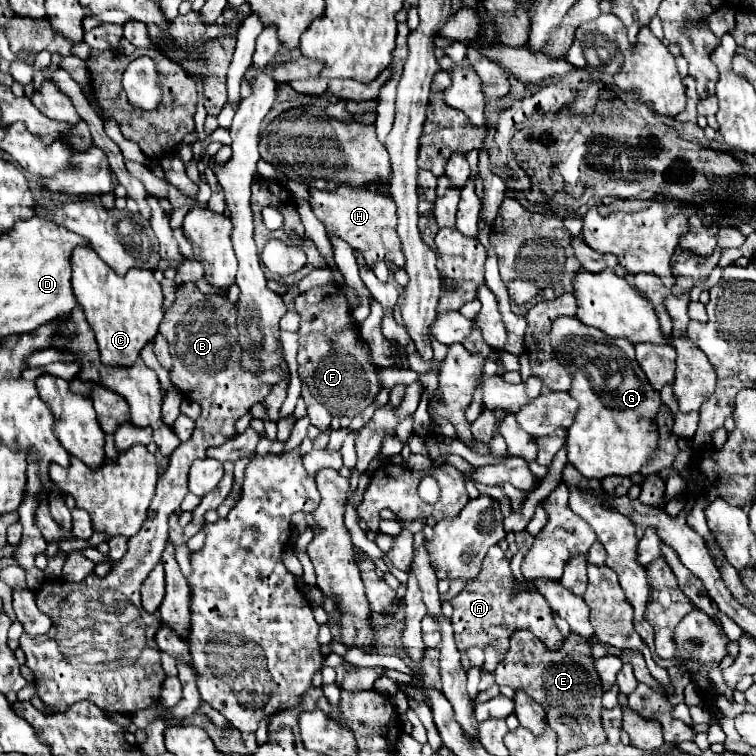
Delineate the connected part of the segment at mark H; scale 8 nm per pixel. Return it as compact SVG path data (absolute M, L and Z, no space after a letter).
M341 184L335 190L309 190L309 204L313 214L325 224L327 236L337 236L345 240L353 250L359 250L365 264L371 268L375 262L391 262L397 268L405 266L405 256L401 252L401 242L397 236L397 214L395 204L389 196L381 192L373 192L367 188L353 188L349 184Z

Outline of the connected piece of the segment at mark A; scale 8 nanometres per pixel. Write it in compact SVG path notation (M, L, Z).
M499 546L489 548L479 576L473 578L459 596L451 598L451 604L454 639L461 653L465 653L469 646L485 648L489 642L499 642L497 650L505 654L509 648L509 636L519 628L531 630L539 640L547 644L547 648L559 648L563 644L563 634L557 630L545 598L539 592L515 590L515 576Z

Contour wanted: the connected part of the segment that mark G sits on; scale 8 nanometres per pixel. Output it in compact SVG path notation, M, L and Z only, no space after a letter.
M559 318L551 330L551 346L565 368L571 370L573 386L569 392L581 404L573 426L567 430L567 460L589 480L637 474L659 450L655 416L661 398L641 372L633 344L607 338L577 318Z

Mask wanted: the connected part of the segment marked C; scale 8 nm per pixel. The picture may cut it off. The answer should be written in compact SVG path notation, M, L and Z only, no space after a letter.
M77 246L71 254L71 284L75 298L85 310L87 322L95 332L101 360L113 366L129 366L137 360L141 348L155 338L163 318L163 294L151 270L131 268L125 276L117 276L93 250Z

